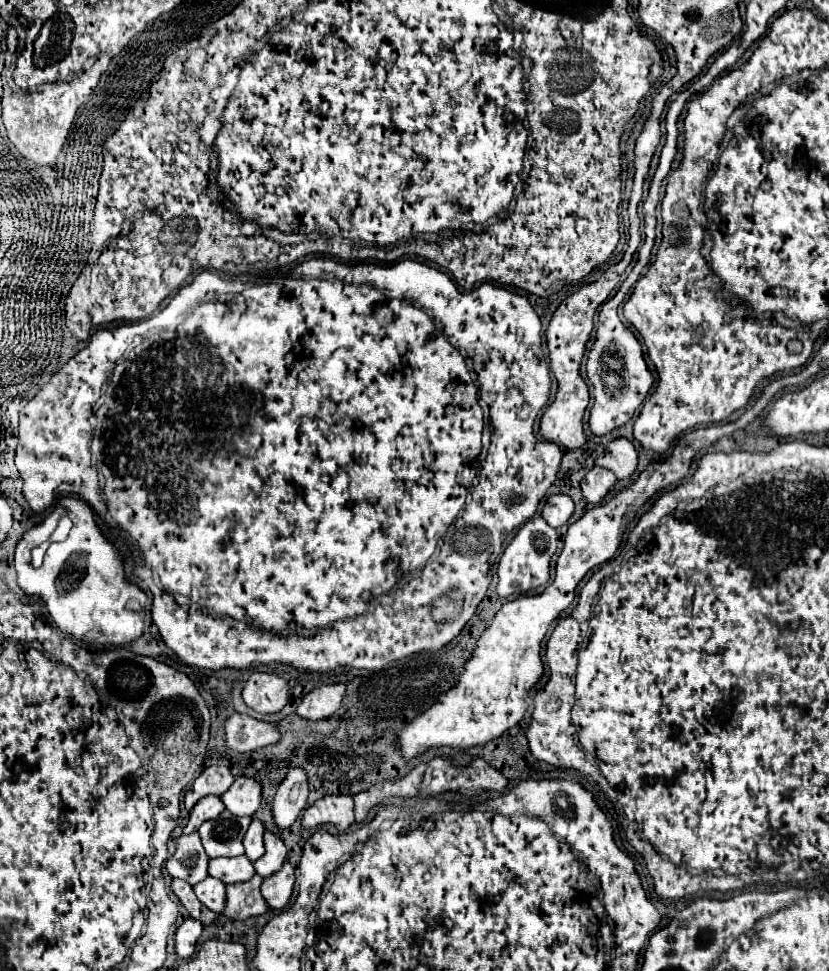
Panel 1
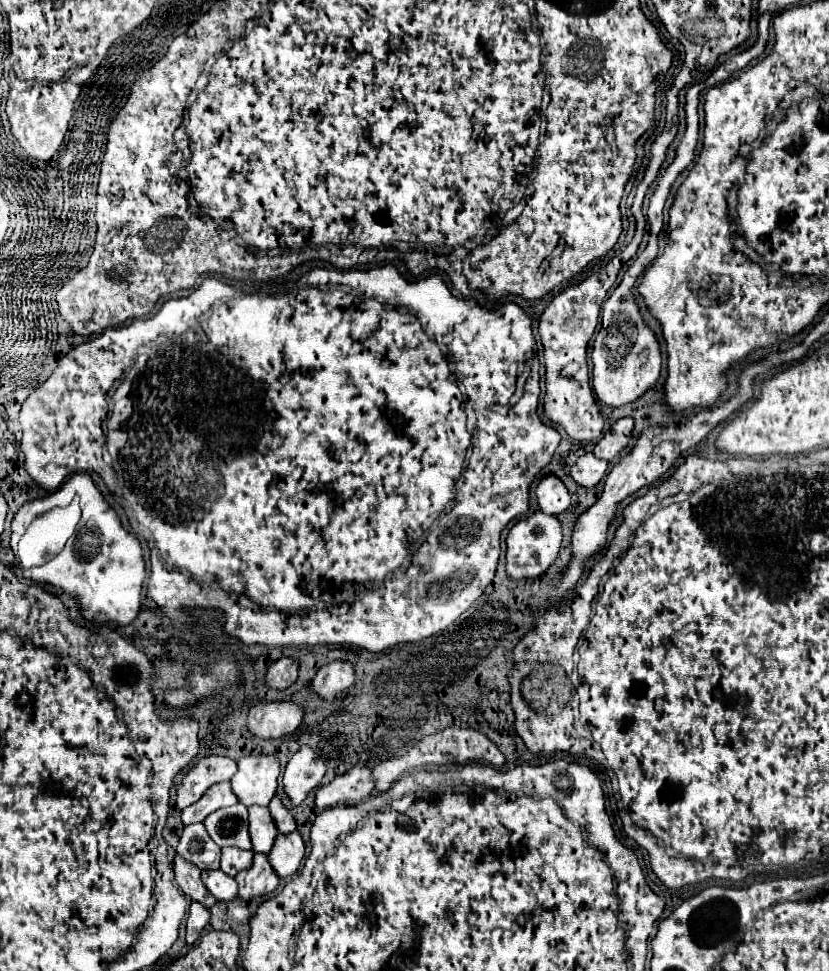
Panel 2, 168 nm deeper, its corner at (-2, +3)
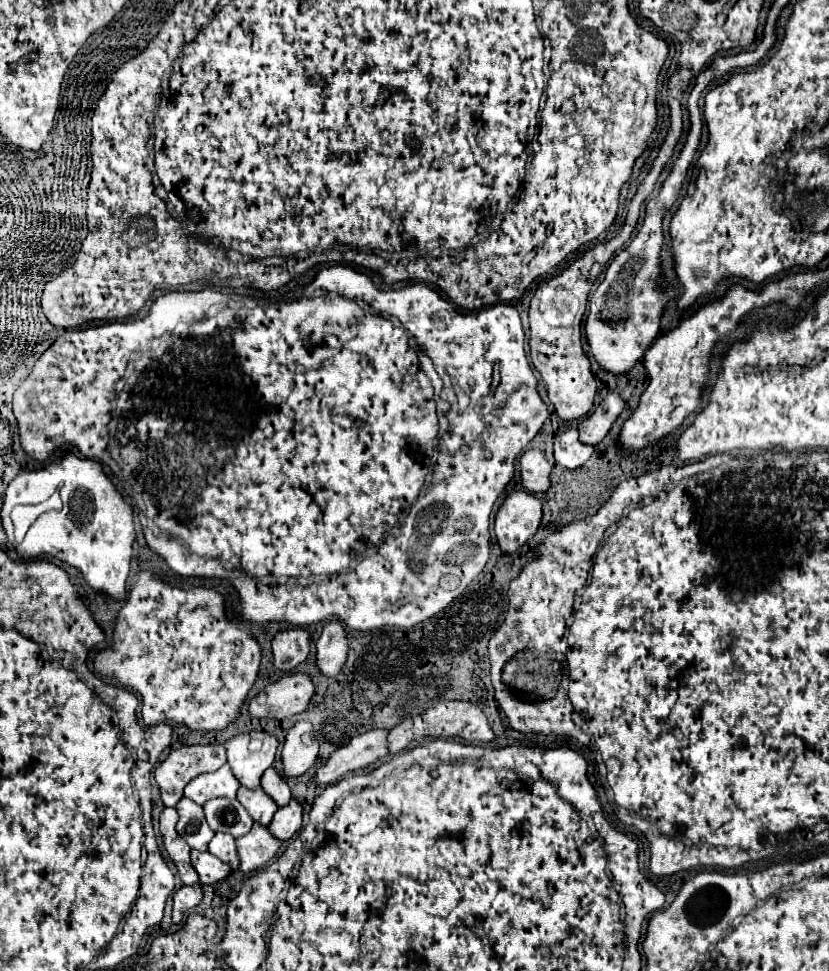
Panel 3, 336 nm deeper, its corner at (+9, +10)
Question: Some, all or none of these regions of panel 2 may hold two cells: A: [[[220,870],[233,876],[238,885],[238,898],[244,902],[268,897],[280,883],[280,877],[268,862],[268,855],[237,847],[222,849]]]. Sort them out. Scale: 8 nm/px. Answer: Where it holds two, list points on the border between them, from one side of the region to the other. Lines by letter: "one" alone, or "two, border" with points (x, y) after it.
A: two, border (254, 853), (250, 865), (241, 869), (233, 876)

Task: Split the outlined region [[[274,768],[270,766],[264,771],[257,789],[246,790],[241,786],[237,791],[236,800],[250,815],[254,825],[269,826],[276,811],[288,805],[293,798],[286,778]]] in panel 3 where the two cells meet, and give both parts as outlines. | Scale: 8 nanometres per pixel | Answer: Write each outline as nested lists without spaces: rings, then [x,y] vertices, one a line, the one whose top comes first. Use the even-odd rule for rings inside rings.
[[[270,766],[268,770],[264,771],[259,787],[261,787],[265,795],[269,795],[269,798],[272,798],[273,803],[278,808],[282,808],[288,805],[293,797],[286,778],[284,778],[282,773],[277,773],[274,768]]]
[[[241,786],[237,791],[236,800],[240,802],[247,814],[250,815],[254,825],[269,826],[274,814],[279,809],[273,803],[272,798],[269,798],[269,795],[265,795],[259,786],[254,790],[246,790],[245,787]]]

